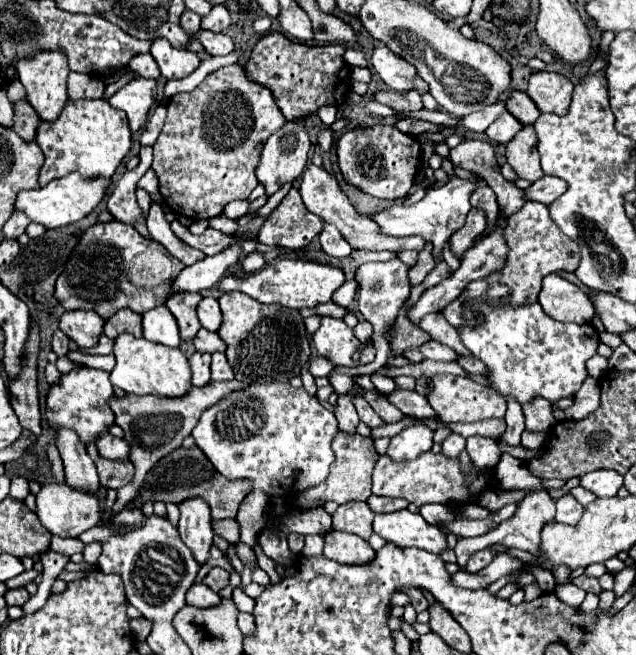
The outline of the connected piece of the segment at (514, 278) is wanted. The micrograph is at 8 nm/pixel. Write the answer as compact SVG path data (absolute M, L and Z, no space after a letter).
M525 202L525 206L509 216L509 224L505 230L507 244L511 248L511 254L507 256L507 264L501 272L491 274L489 278L475 280L467 286L463 292L469 298L481 298L481 296L491 296L493 300L497 298L507 298L511 304L531 304L537 302L537 294L541 290L541 280L557 270L569 270L573 272L579 266L579 248L573 240L569 240L557 224L549 218L549 210L545 204L537 202Z

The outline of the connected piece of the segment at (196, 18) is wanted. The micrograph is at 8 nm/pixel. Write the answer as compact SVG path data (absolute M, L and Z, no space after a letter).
M185 10L183 16L181 16L181 26L187 30L187 32L197 32L199 26L201 26L201 16L191 12L191 10Z

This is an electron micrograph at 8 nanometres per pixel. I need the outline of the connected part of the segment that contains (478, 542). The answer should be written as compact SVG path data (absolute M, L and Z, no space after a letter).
M529 492L519 504L517 504L517 510L515 514L501 522L495 530L483 534L483 536L475 536L475 538L459 538L457 546L455 546L455 554L457 554L457 564L459 568L463 570L469 556L473 552L479 552L483 548L487 548L489 544L503 544L507 548L521 548L521 550L527 550L527 552L533 552L533 554L539 554L539 532L541 528L547 524L547 522L553 522L553 516L555 516L555 500L547 494L547 492Z

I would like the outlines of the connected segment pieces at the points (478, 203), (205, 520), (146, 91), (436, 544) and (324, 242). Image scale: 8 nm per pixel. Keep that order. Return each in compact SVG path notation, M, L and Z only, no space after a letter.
M489 186L476 189L470 196L470 204L473 208L482 209L486 213L486 228L491 228L499 213L496 195L492 189Z
M183 500L179 504L179 534L181 540L193 550L197 562L205 564L209 560L209 548L213 544L213 520L209 514L209 504L205 500Z
M139 78L139 80L131 80L121 90L117 90L109 98L109 104L113 108L125 110L131 132L139 132L147 124L149 110L155 104L155 94L157 94L157 82Z
M407 508L393 514L377 514L373 530L399 548L415 546L433 554L443 554L449 548L447 534L439 526L429 524L421 514L413 514Z
M325 224L323 232L319 234L319 240L321 240L321 246L323 246L325 254L329 254L329 256L347 258L353 252L349 242L339 234L339 230L333 224Z

